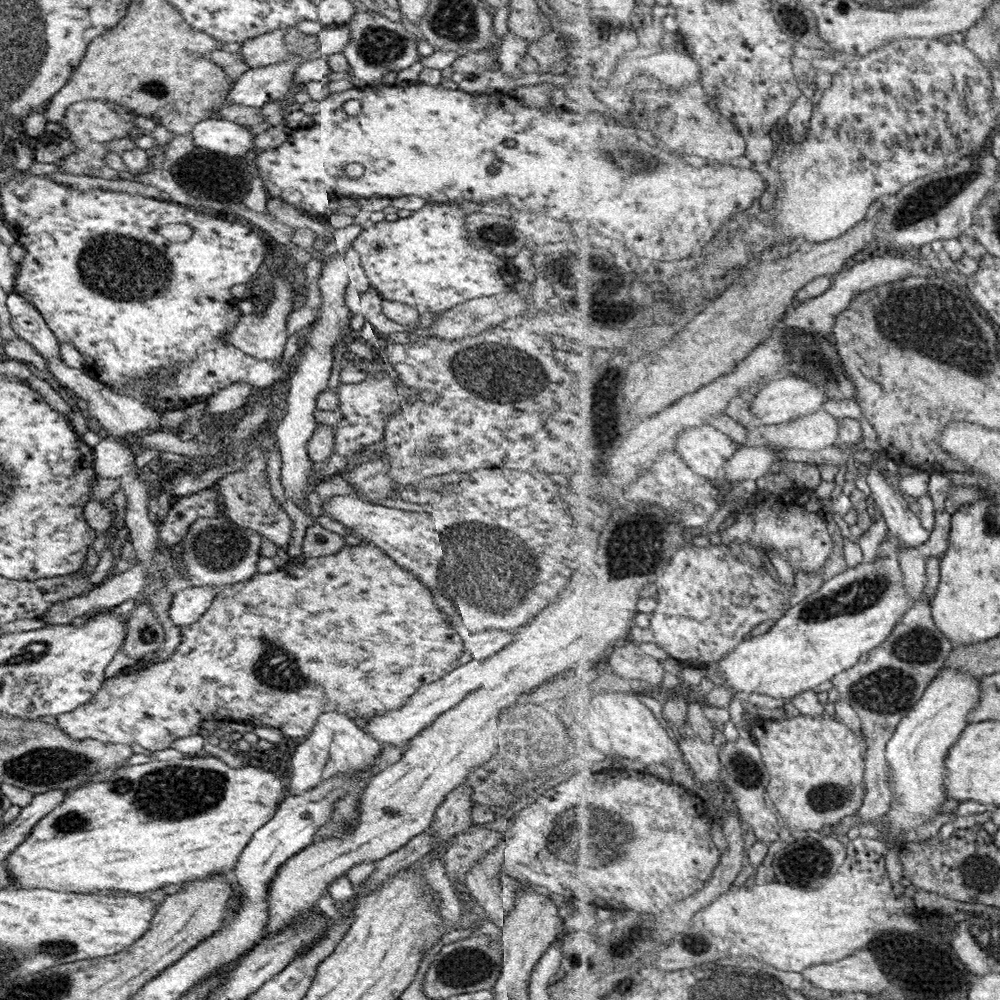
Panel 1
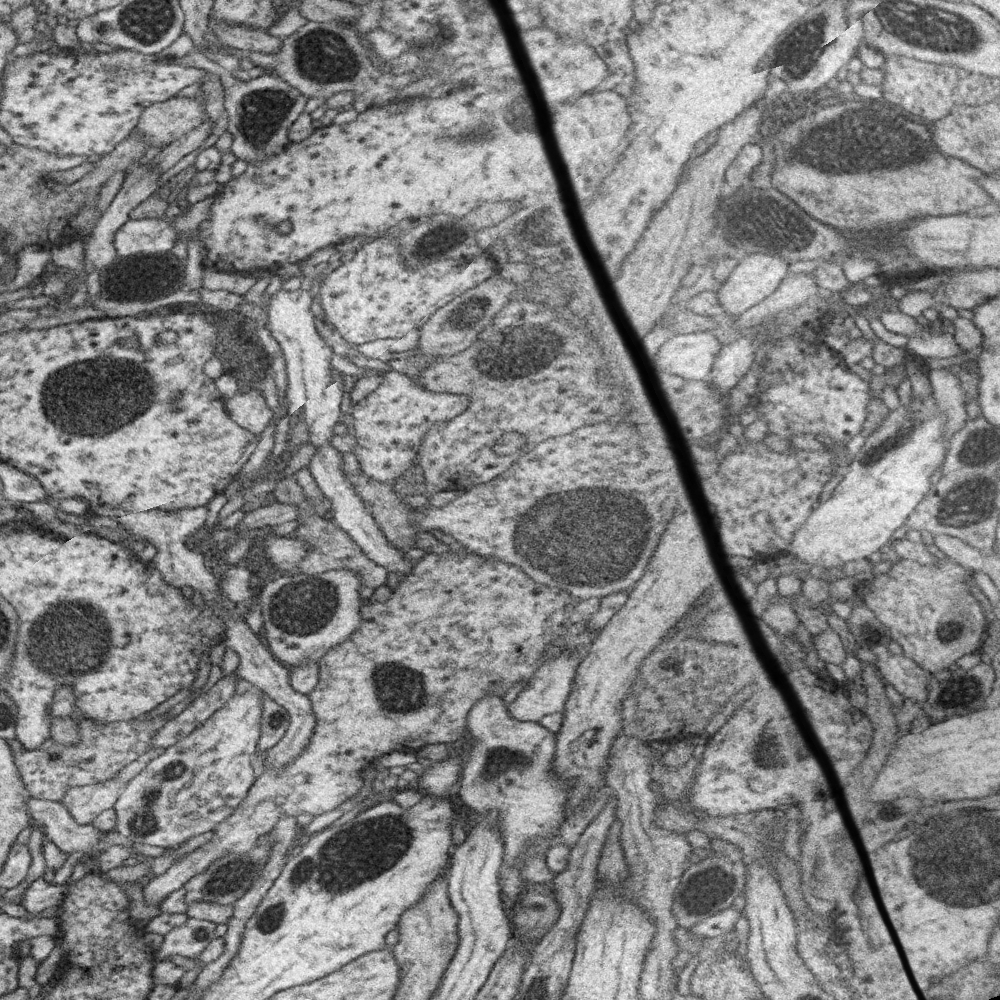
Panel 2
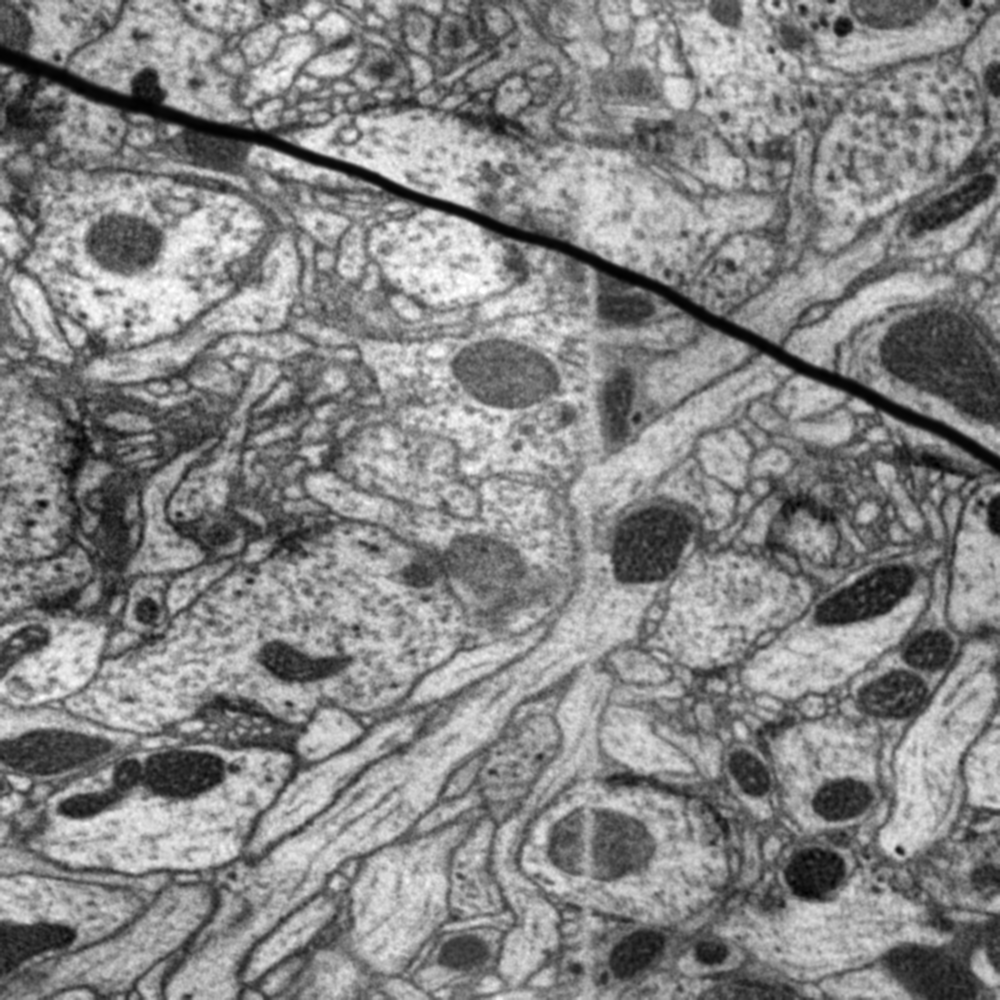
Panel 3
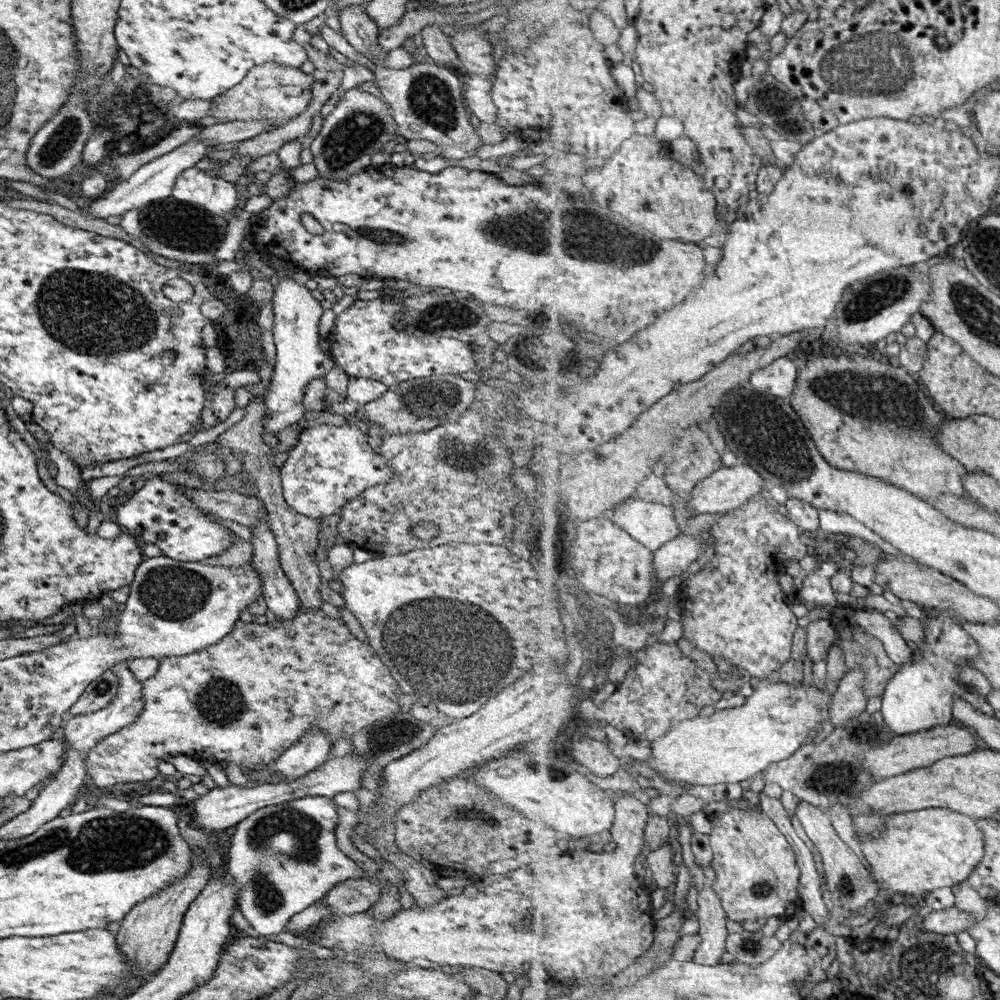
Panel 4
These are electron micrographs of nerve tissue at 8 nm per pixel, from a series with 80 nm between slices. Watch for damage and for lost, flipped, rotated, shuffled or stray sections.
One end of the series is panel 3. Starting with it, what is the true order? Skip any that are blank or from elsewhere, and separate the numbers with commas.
3, 1, 2, 4

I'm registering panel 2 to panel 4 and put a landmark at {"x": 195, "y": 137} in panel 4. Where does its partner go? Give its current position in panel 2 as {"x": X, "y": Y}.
{"x": 118, "y": 194}

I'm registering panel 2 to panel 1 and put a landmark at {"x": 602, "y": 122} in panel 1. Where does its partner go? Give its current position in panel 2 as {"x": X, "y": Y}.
{"x": 507, "y": 85}

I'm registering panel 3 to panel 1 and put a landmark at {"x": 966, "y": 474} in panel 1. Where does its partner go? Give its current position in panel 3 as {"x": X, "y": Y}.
{"x": 976, "y": 469}

